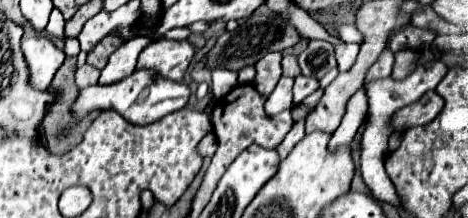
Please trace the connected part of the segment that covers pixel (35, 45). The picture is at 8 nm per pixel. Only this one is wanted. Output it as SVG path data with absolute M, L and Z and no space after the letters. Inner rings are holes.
M45 36L23 38L23 54L29 64L31 86L35 88L47 88L65 60L65 54Z

